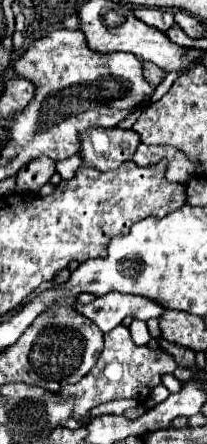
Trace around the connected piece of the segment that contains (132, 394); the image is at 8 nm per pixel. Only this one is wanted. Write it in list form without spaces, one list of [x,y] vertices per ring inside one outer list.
[[[120,324],[112,332],[104,334],[104,350],[100,354],[100,360],[92,368],[92,372],[88,372],[88,376],[84,376],[84,380],[80,380],[68,388],[62,388],[60,392],[56,392],[56,396],[60,400],[74,398],[72,418],[78,420],[82,426],[88,426],[88,422],[92,420],[90,410],[94,406],[100,406],[110,400],[120,400],[120,398],[138,398],[140,402],[146,402],[152,388],[162,384],[162,376],[172,374],[174,370],[176,370],[176,362],[168,352],[164,352],[160,348],[152,350],[148,346],[136,346],[130,338],[128,328]]]

